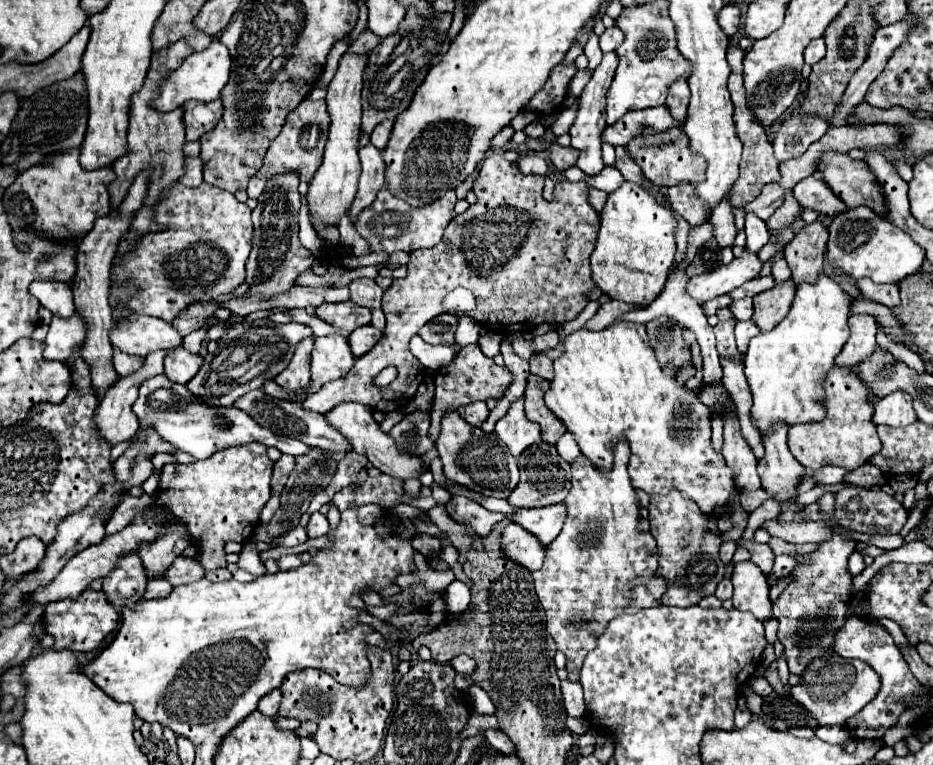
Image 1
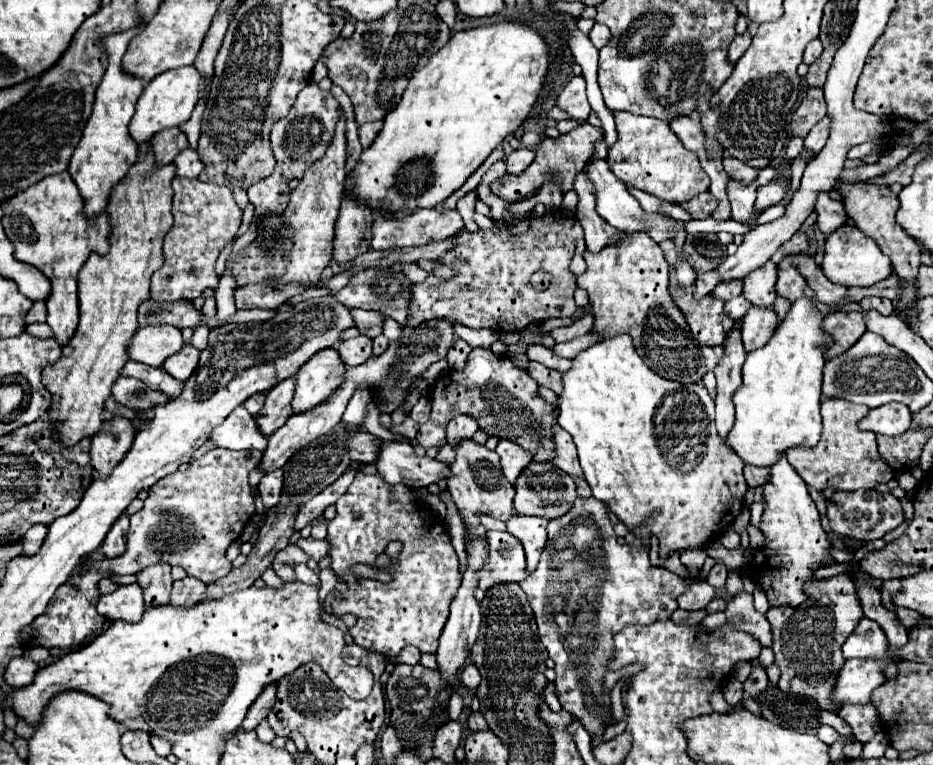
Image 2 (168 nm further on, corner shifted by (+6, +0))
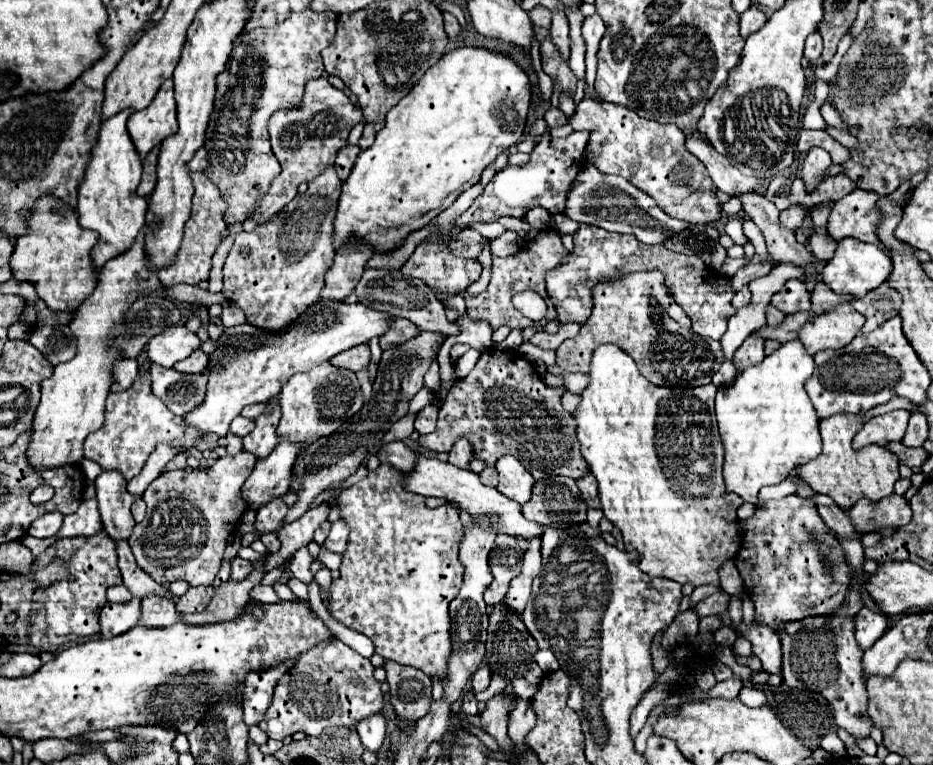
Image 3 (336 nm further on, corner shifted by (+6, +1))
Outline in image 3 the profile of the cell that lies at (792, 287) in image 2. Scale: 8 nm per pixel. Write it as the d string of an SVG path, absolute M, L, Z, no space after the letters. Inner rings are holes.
M788 280L784 290L772 296L770 302L774 308L780 308L784 314L796 314L806 312L810 308L810 292L806 290L806 284L802 280Z

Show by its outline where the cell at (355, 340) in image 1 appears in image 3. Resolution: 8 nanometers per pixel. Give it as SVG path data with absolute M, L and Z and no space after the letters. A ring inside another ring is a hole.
M368 344L354 346L348 352L340 352L340 356L334 356L330 360L330 364L336 366L336 368L346 368L346 370L352 370L352 372L360 372L370 364L370 348L368 348Z

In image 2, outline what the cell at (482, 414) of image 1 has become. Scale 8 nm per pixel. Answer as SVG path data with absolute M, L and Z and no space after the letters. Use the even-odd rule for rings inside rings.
M460 415L460 417L454 417L454 419L448 423L446 437L448 437L448 443L450 443L450 445L456 445L456 443L462 441L462 439L470 439L476 431L478 431L476 419L474 419L474 417L468 417L468 415Z

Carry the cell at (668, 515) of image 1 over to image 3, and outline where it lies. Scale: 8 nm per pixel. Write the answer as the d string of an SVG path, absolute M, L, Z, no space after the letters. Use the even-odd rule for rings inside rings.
M726 592L724 594L712 594L712 596L708 596L706 600L702 600L696 606L696 614L700 618L704 618L704 616L720 616L722 612L728 610L728 602L730 602L730 596Z

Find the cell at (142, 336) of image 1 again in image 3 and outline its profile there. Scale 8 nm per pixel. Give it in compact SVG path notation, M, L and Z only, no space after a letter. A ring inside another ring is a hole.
M170 326L162 334L156 334L148 344L148 358L154 364L164 368L172 368L176 362L184 360L192 354L192 350L200 348L200 338L190 332L186 326Z

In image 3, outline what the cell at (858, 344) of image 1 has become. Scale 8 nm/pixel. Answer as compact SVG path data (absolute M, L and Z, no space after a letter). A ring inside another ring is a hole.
M840 304L832 312L822 312L804 324L798 340L808 354L816 354L828 348L844 348L864 326L864 316L850 304Z

